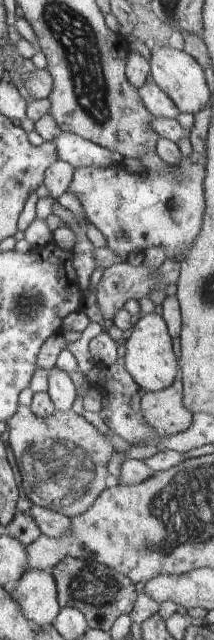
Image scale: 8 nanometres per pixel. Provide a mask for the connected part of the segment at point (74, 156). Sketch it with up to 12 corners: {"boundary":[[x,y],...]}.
{"boundary":[[73,132],[54,139],[58,158],[73,166],[106,168],[121,154]]}

